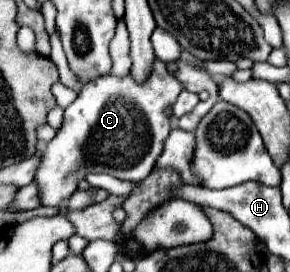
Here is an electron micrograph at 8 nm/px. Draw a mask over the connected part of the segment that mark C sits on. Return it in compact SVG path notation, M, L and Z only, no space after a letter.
M154 59L150 77L144 83L134 81L132 75L126 77L104 75L102 79L86 83L78 93L76 101L64 111L64 123L58 135L48 143L48 147L42 153L42 163L34 179L42 195L42 205L60 205L62 201L66 201L74 193L76 185L90 173L90 163L92 163L92 173L108 173L116 179L130 183L144 181L154 169L156 159L162 153L164 139L170 133L170 121L166 109L170 109L176 103L180 91L182 85L166 71L166 65L160 59Z

